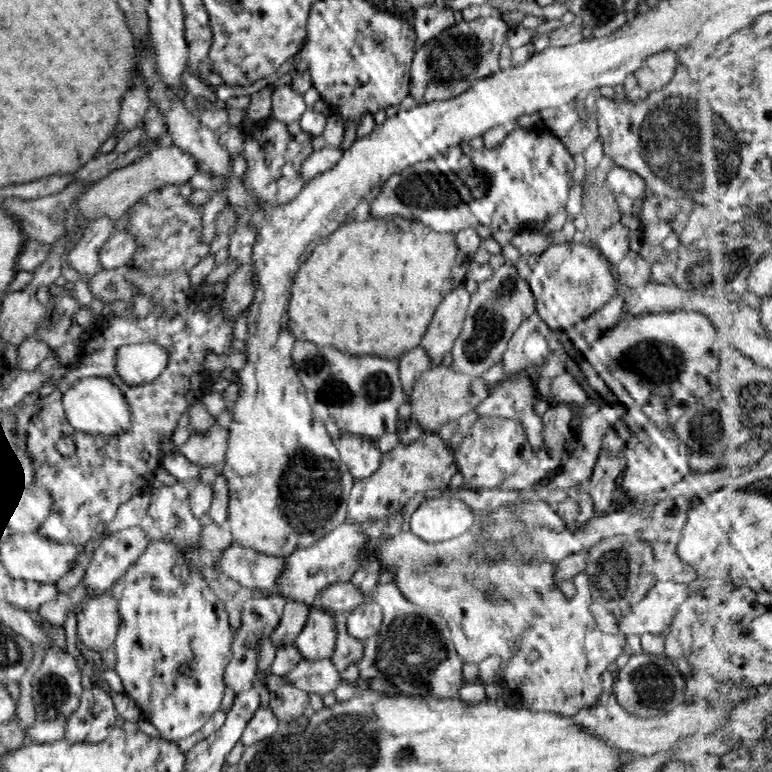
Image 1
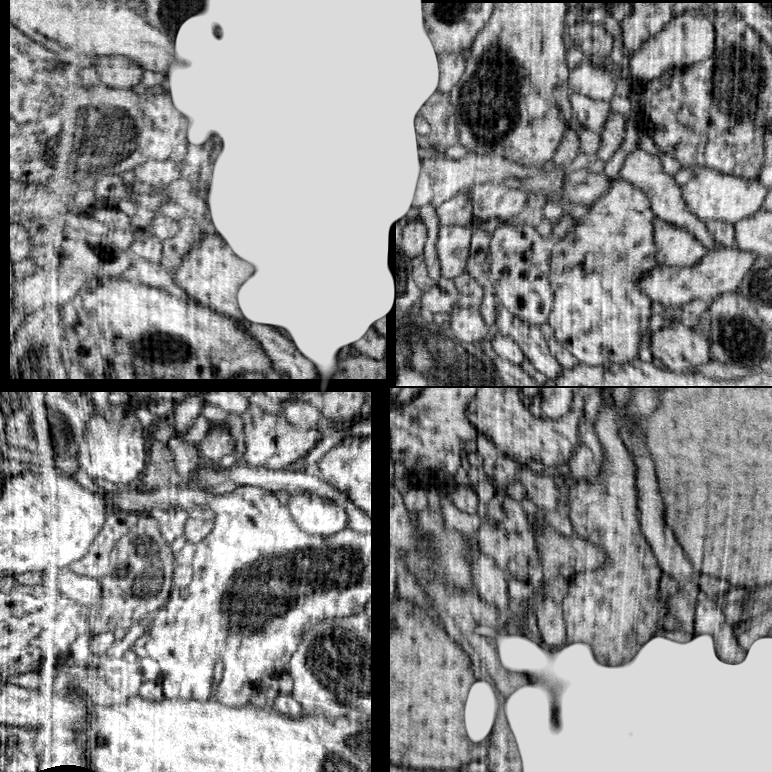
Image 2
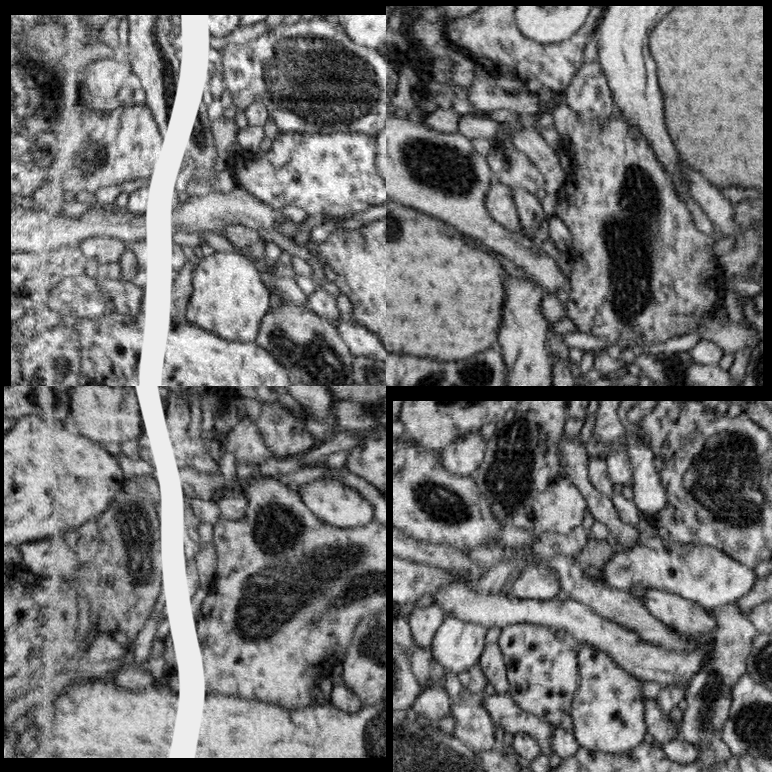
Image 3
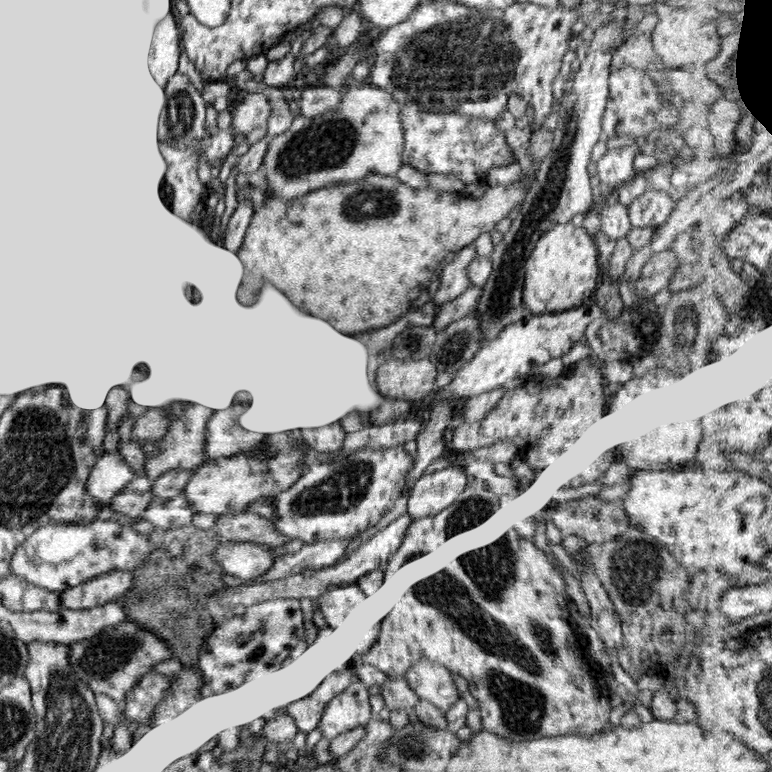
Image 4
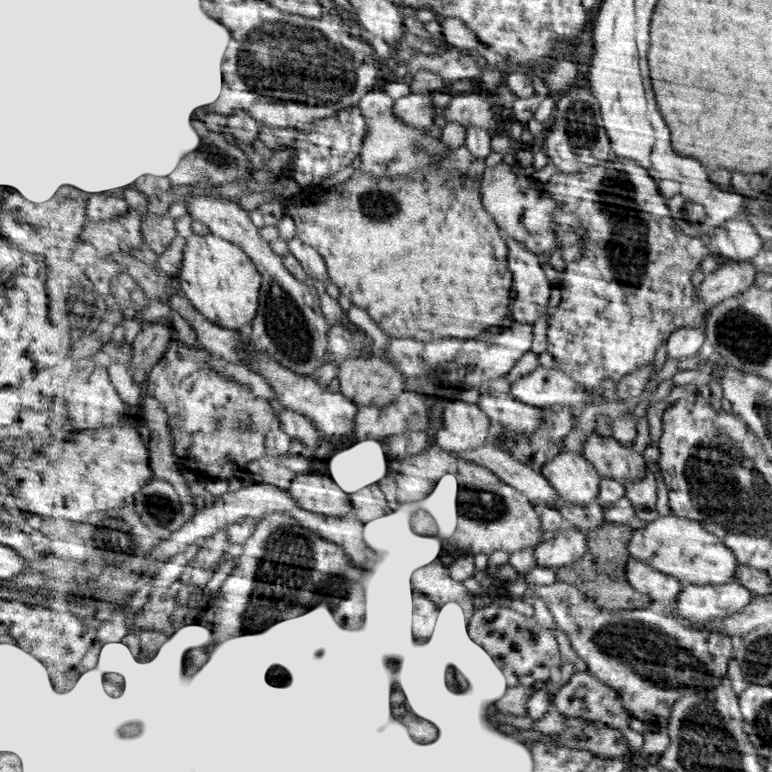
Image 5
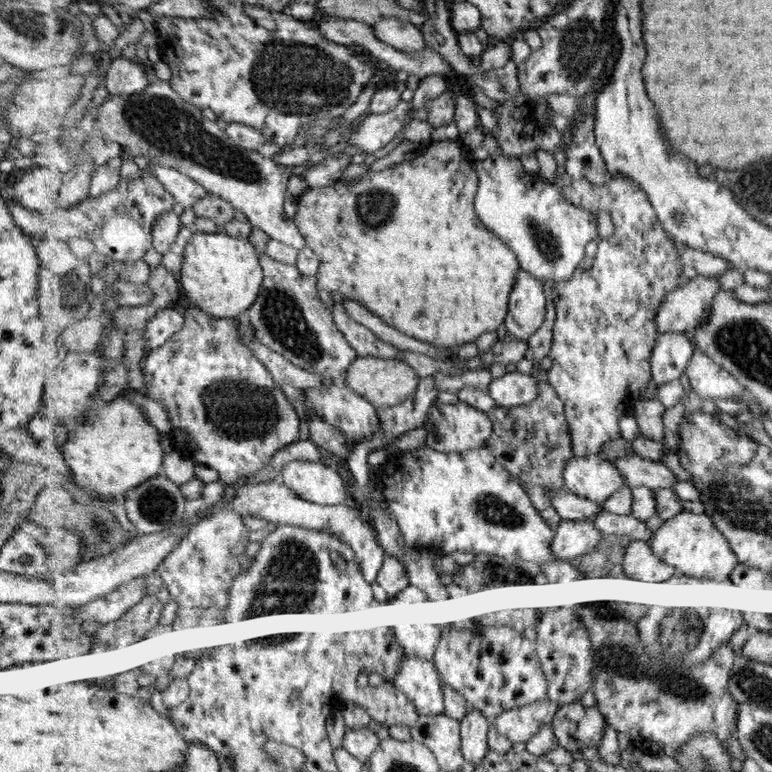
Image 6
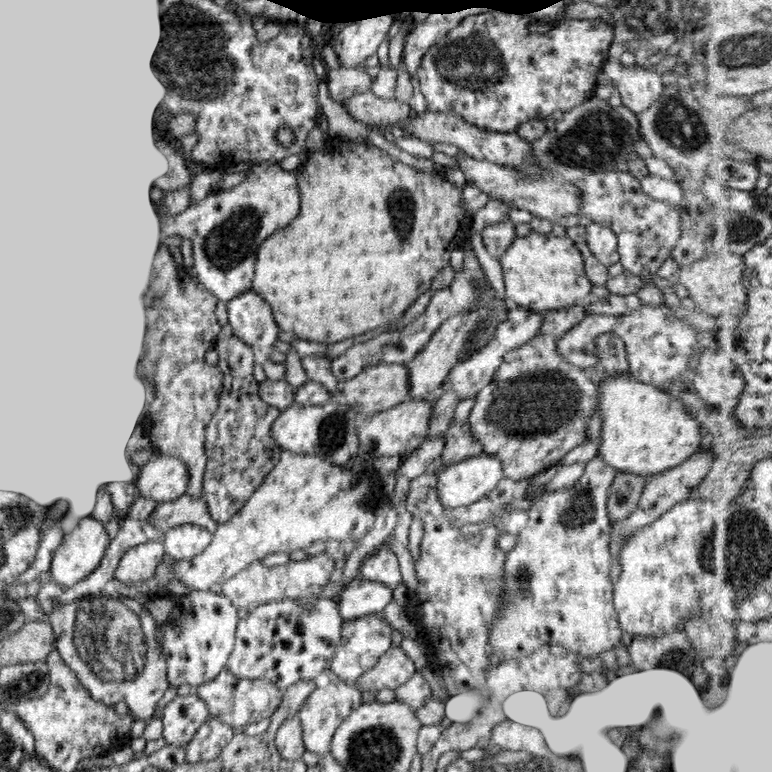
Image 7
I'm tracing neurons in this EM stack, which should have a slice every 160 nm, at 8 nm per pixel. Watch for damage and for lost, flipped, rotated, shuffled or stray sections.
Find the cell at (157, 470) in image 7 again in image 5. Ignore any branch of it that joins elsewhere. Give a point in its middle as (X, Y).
(572, 476)

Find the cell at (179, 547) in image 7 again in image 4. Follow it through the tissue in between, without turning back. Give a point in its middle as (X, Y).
(246, 560)

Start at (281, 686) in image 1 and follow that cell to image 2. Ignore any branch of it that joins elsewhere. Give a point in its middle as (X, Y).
(467, 324)

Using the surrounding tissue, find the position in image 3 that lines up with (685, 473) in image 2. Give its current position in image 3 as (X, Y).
(683, 72)

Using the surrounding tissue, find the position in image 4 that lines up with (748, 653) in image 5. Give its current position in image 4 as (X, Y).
(19, 656)

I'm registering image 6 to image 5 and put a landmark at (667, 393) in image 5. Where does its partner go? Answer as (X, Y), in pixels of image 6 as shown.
(667, 399)

